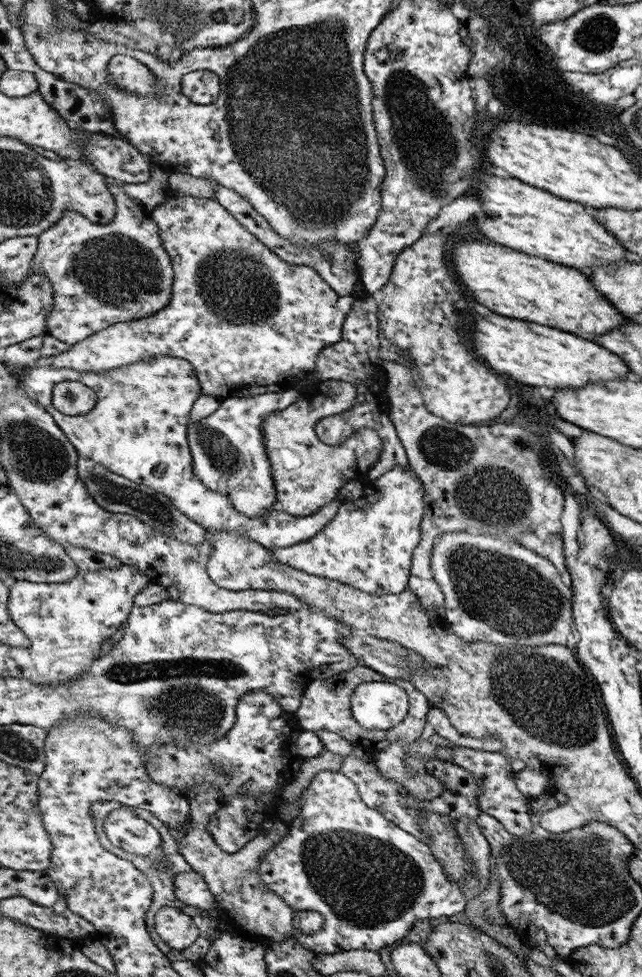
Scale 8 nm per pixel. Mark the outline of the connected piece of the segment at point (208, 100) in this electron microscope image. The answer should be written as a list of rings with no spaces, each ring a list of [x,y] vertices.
[[[195,70],[181,78],[181,93],[194,104],[212,104],[220,94],[219,76],[211,70]]]

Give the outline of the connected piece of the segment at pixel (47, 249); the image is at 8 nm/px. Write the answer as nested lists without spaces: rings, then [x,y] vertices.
[[[109,184],[107,186],[111,190],[112,195],[115,196],[115,203],[118,205],[118,213],[113,218],[112,222],[108,224],[92,223],[88,217],[84,217],[78,212],[64,212],[64,218],[59,221],[52,229],[46,230],[44,234],[40,235],[40,248],[37,256],[34,258],[34,269],[40,270],[42,274],[47,276],[52,281],[53,290],[55,291],[55,304],[53,305],[52,314],[48,319],[49,333],[52,337],[66,343],[68,346],[77,344],[78,342],[87,340],[92,337],[92,334],[100,333],[109,326],[116,325],[122,322],[132,320],[146,319],[159,310],[166,308],[171,302],[171,296],[174,292],[174,264],[171,262],[171,256],[167,253],[167,249],[163,246],[163,241],[160,239],[160,230],[158,226],[152,221],[151,214],[144,207],[139,206],[134,202],[134,199],[128,198],[122,186]]]

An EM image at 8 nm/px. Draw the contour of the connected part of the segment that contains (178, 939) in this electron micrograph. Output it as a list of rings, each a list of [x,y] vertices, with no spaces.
[[[164,907],[156,912],[155,928],[172,949],[183,952],[201,933],[187,914],[172,907]]]

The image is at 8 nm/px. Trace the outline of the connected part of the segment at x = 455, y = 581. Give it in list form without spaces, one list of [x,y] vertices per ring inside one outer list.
[[[448,531],[435,538],[430,555],[431,573],[434,580],[438,583],[440,590],[445,598],[445,616],[444,622],[448,624],[451,632],[457,634],[468,642],[484,641],[487,643],[496,643],[497,645],[514,646],[546,646],[546,645],[568,645],[568,636],[572,634],[573,621],[573,592],[570,592],[568,586],[560,580],[559,570],[556,570],[554,563],[543,555],[536,554],[520,543],[516,543],[512,538],[495,537],[492,535],[477,535],[468,531]]]

